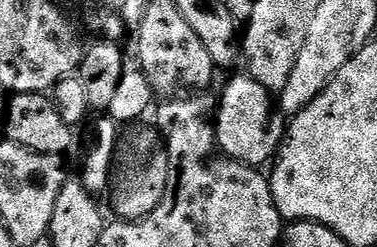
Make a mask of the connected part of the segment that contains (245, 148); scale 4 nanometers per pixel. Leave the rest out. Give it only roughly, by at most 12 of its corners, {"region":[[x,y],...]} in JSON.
{"region":[[250,74],[217,99],[215,141],[228,159],[270,164],[285,119]]}

